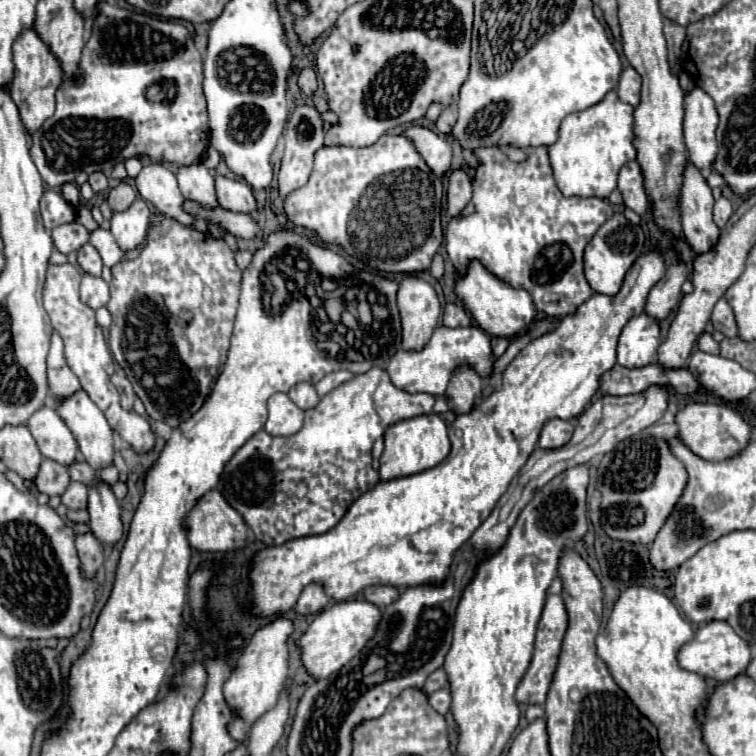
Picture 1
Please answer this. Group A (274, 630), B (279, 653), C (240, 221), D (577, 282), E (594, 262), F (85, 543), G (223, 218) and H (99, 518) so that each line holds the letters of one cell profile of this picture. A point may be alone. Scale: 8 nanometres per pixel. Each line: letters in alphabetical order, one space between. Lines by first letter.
A B
C G
D
E
F
H

